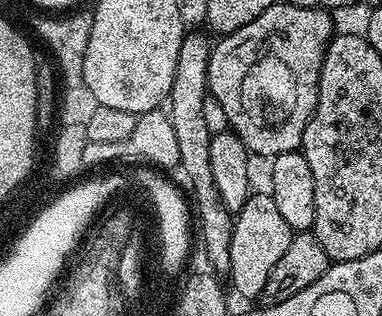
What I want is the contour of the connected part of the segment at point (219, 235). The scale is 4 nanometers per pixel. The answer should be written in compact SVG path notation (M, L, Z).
M188 31L181 42L181 50L177 53L177 70L173 74L173 86L169 97L169 105L171 104L169 117L174 135L177 137L180 154L178 171L183 171L192 194L199 199L196 204L193 204L193 212L196 217L199 215L199 236L203 239L207 260L216 273L227 274L231 271L229 246L233 216L228 212L217 190L217 182L213 182L213 162L209 162L209 146L213 134L209 130L209 125L205 123L205 98L209 95L207 71L213 40L210 40L212 37L206 31L203 32Z

